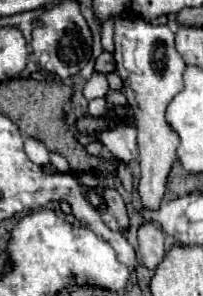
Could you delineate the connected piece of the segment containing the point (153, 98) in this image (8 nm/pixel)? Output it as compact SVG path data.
M120 16L116 20L116 34L114 34L114 58L118 66L118 74L124 84L124 92L128 96L130 110L134 114L138 126L138 152L140 152L140 196L142 204L150 210L160 206L160 200L166 190L166 178L176 160L176 148L180 144L178 134L166 122L164 112L168 102L184 90L182 74L184 74L184 60L174 48L174 34L168 26L152 26L146 20L134 20L128 16Z

